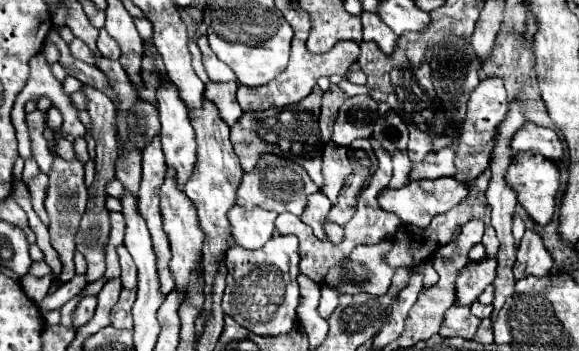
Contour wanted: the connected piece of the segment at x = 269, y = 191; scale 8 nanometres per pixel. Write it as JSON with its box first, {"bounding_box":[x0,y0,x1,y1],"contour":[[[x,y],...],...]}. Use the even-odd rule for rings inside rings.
{"bounding_box":[236,155,316,215],"contour":[[[264,155],[260,157],[260,161],[256,163],[258,167],[252,169],[252,173],[244,173],[242,175],[242,183],[238,187],[236,193],[236,203],[242,207],[262,207],[262,209],[270,209],[276,213],[284,213],[290,211],[294,215],[302,215],[308,197],[304,197],[304,193],[316,193],[316,185],[312,185],[312,179],[308,177],[308,173],[304,173],[302,165],[296,165],[294,161],[288,161],[284,157],[278,155]],[[296,173],[300,173],[300,177],[296,177]],[[292,205],[296,205],[296,209],[292,209]]]}

